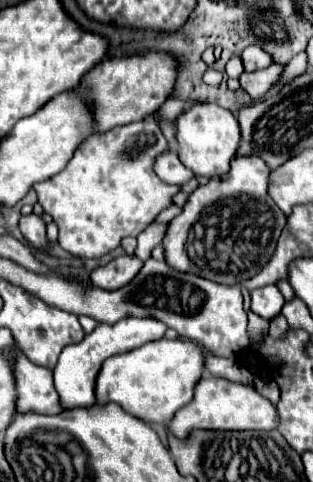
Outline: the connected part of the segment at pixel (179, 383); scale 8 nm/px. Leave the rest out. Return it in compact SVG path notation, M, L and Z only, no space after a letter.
M161 339L145 343L123 355L107 359L97 377L97 403L117 403L127 413L149 423L167 425L173 415L193 399L193 389L205 365L203 349L187 339Z

